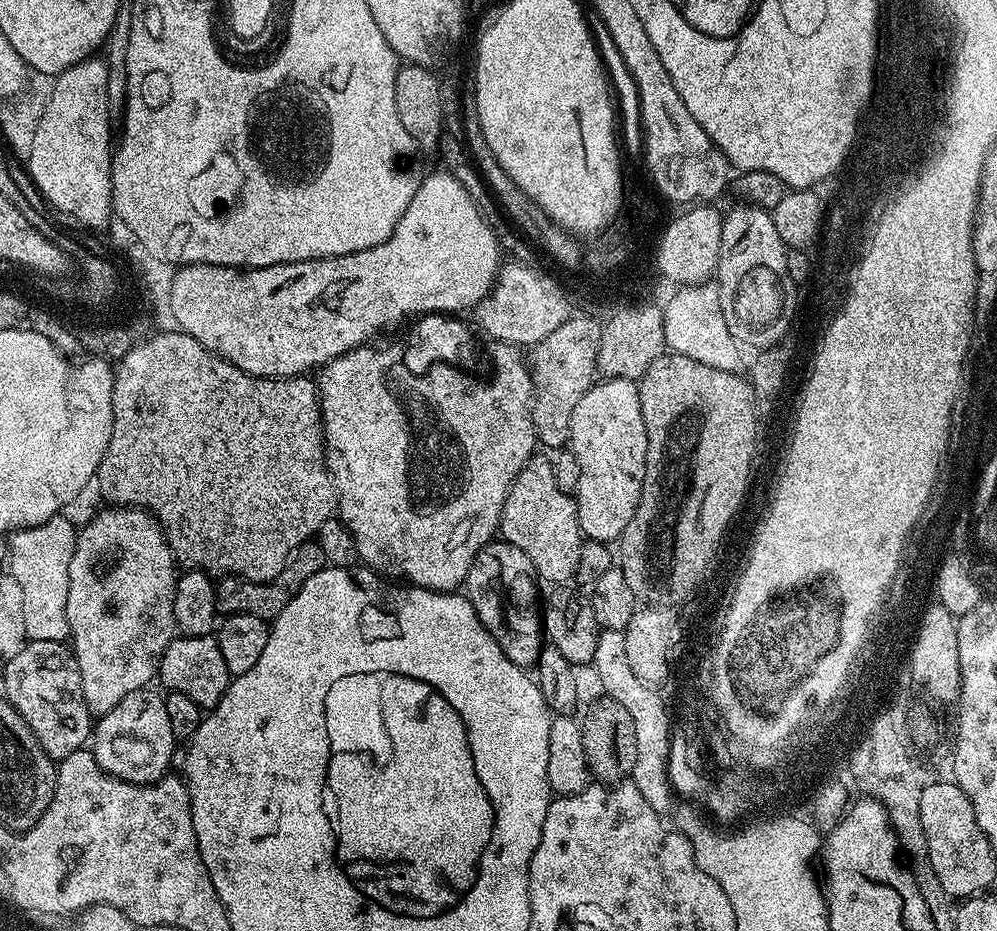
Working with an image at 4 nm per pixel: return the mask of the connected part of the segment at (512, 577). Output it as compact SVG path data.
M503 538L493 539L476 555L463 583L482 626L502 646L502 654L525 670L539 660L542 647L542 612L538 606L536 609L536 584L530 558Z

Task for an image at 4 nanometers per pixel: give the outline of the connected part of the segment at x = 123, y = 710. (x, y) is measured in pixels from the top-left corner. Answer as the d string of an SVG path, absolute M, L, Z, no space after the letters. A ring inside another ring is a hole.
M146 687L126 694L126 698L122 698L114 710L99 717L91 729L90 751L98 766L114 778L131 784L152 784L169 775L168 763L172 760L172 751L178 747L177 738L170 730L164 696L152 691Z

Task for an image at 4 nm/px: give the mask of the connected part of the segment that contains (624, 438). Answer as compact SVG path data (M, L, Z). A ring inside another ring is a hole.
M604 378L593 383L591 390L579 400L578 406L574 406L574 414L568 427L568 444L581 471L574 493L581 532L589 540L619 541L626 526L630 526L630 518L634 518L646 474L646 426L642 422L637 381Z

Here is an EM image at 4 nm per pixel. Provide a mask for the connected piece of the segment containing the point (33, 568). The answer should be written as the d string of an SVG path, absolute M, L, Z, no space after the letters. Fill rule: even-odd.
M63 515L53 516L45 524L24 528L7 537L12 543L12 564L16 564L16 576L20 576L20 588L24 588L28 632L40 636L38 642L64 642L70 636L66 594L70 590L70 558L74 558L78 528L64 519Z

